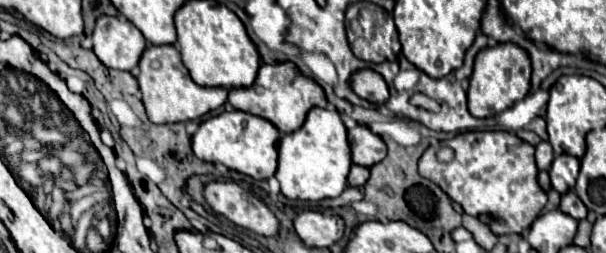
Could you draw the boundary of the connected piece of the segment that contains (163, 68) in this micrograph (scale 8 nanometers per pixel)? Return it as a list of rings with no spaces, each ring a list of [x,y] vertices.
[[[150,45],[140,59],[138,85],[142,91],[142,101],[152,123],[184,123],[206,115],[226,103],[228,91],[222,87],[200,87],[196,85],[188,69],[184,67],[180,53],[174,45]]]

